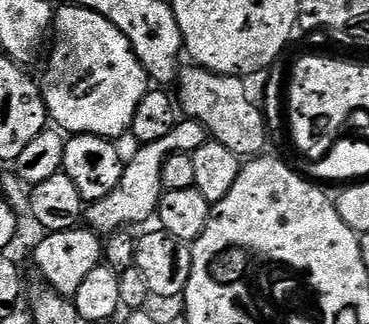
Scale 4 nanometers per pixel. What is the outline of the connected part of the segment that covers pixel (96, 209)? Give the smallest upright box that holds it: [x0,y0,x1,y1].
[83,119,210,235]

